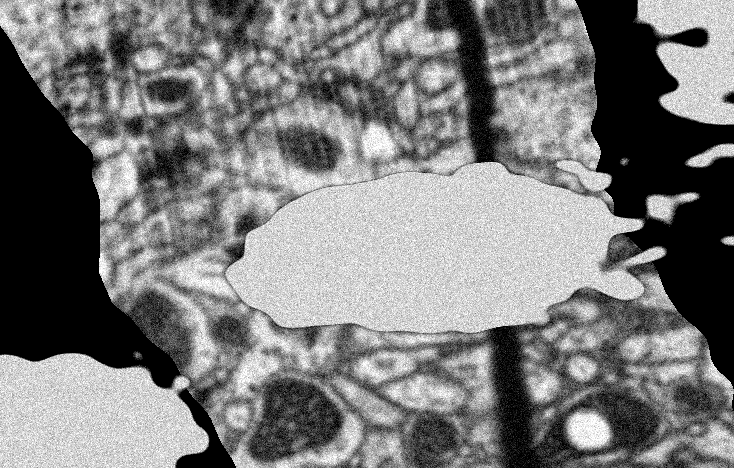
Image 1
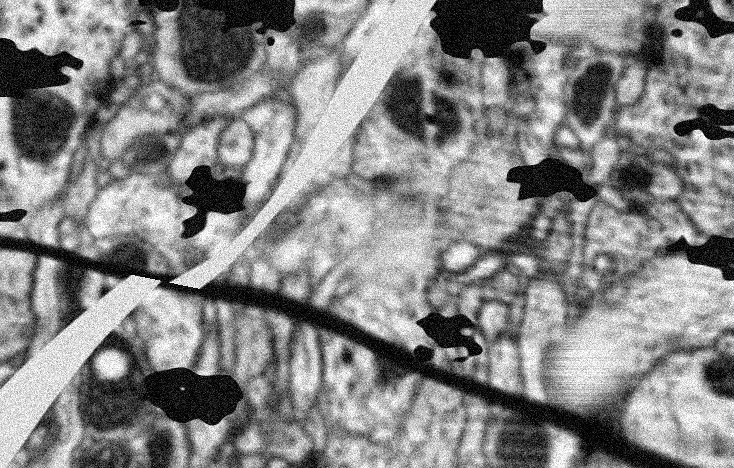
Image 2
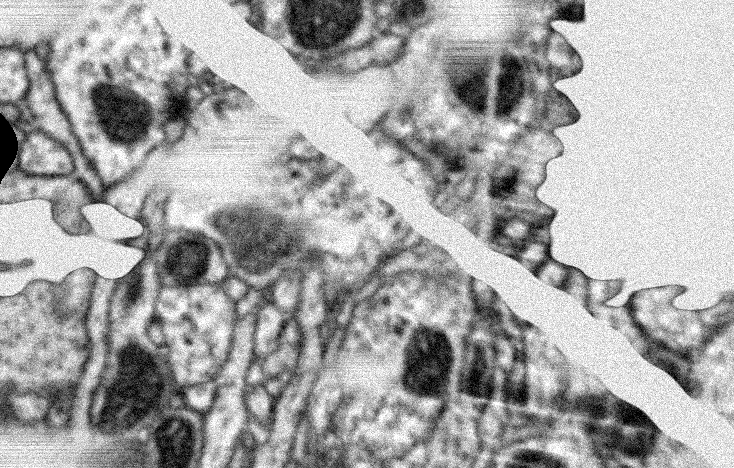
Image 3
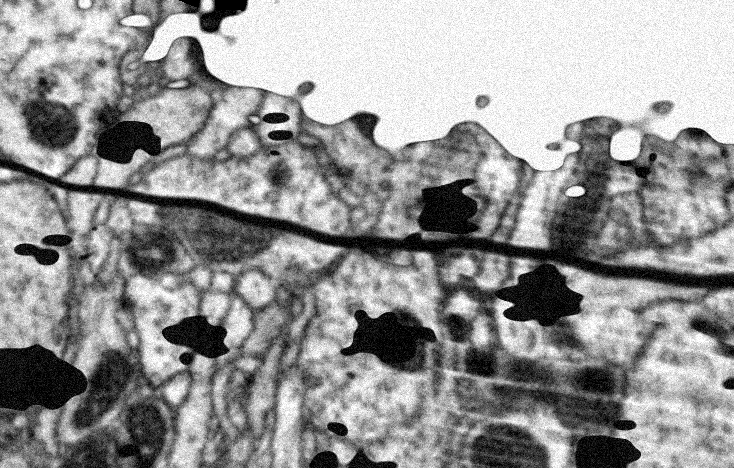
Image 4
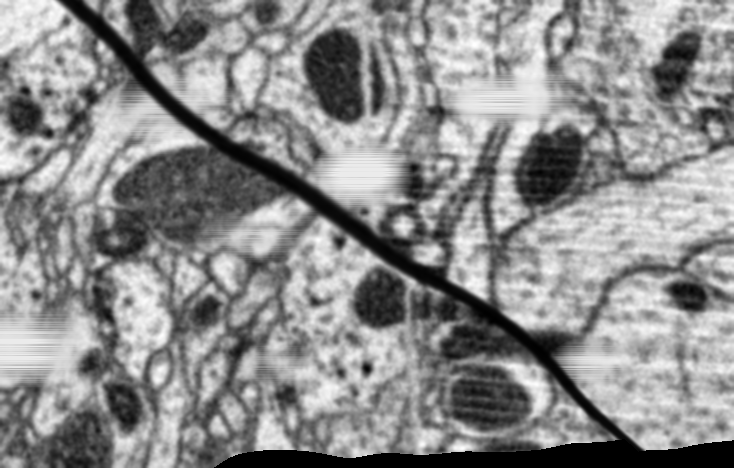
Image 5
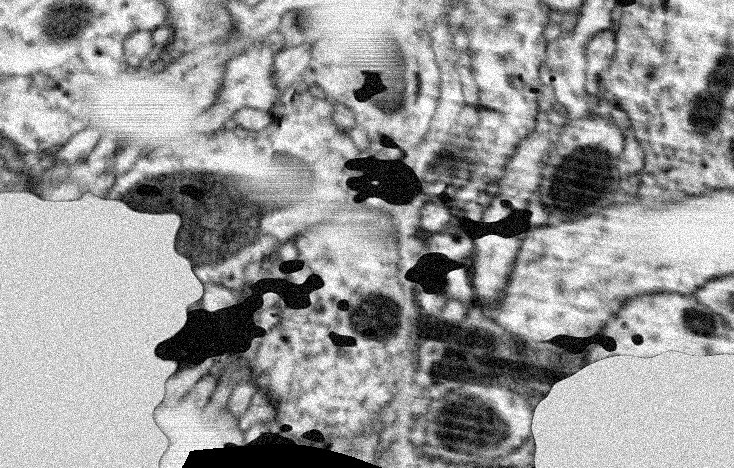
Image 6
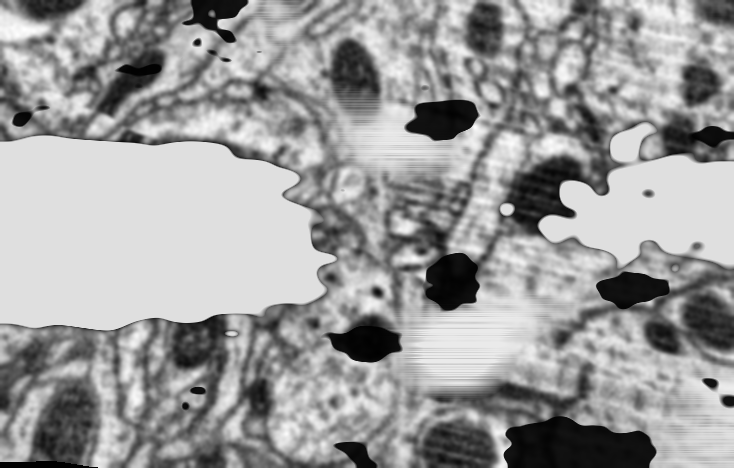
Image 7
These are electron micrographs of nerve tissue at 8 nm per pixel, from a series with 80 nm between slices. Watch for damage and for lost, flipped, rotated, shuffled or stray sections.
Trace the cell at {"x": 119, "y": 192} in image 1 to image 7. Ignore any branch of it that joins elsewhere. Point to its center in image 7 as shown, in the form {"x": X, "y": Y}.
{"x": 551, "y": 7}

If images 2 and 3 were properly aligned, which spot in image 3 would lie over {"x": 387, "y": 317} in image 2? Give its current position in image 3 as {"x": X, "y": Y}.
{"x": 432, "y": 298}

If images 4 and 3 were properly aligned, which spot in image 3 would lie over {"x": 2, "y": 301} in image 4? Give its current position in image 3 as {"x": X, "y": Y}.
{"x": 30, "y": 313}

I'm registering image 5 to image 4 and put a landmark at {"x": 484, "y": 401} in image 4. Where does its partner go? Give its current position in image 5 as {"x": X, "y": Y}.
{"x": 467, "y": 346}

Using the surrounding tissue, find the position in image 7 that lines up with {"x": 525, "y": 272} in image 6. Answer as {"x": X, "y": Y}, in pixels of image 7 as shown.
{"x": 494, "y": 281}

